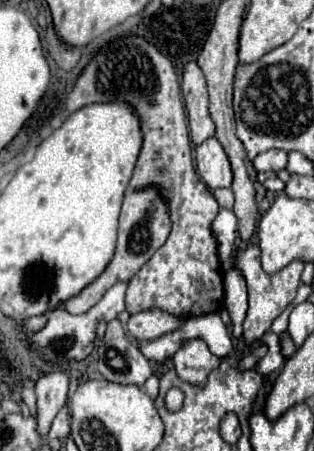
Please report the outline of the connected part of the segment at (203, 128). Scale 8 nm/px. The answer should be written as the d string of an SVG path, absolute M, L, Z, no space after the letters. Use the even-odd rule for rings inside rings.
M188 63L182 75L182 97L188 111L188 127L194 145L214 135L214 127L208 127L208 93L206 79L196 63Z

